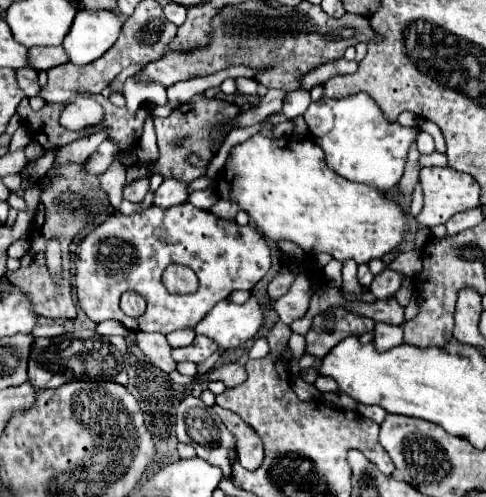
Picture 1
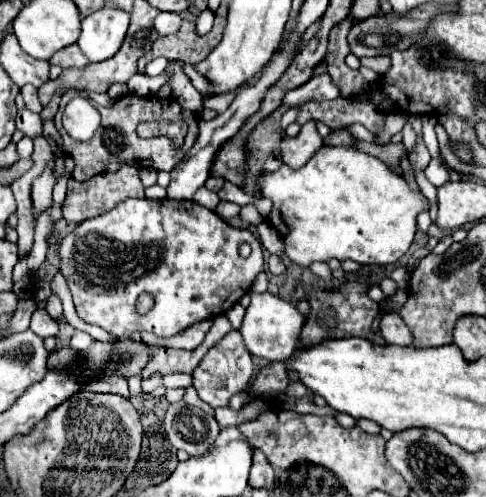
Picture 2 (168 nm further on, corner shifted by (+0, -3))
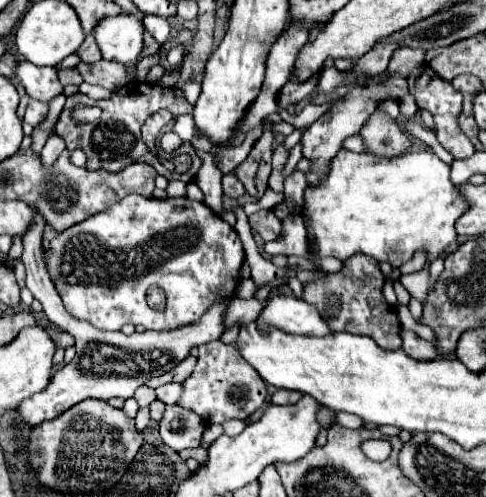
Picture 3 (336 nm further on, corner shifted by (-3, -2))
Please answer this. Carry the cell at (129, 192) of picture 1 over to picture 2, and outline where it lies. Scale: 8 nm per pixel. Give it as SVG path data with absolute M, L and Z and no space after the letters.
M124 164L114 172L104 172L98 174L86 182L76 182L74 178L68 180L68 192L66 192L66 200L64 200L64 208L62 208L62 218L68 224L80 224L88 218L100 216L108 210L112 210L120 200L126 198L144 198L144 186L138 178L138 168Z

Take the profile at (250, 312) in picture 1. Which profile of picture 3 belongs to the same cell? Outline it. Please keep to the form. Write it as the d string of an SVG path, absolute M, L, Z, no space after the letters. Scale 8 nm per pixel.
M277 295L267 299L255 323L263 335L269 335L271 329L281 329L293 335L315 335L315 337L331 333L327 323L321 319L319 311L293 295L291 297Z

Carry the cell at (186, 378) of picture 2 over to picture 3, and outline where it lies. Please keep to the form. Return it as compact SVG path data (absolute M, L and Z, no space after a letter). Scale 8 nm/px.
M169 383L169 385L163 385L163 387L157 387L157 399L165 401L165 403L177 403L181 393L183 393L183 385L181 383Z

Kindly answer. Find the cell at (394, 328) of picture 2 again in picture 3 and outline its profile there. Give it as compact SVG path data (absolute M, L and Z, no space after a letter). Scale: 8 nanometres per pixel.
M401 329L401 339L403 339L403 351L413 357L413 359L435 359L437 353L435 353L435 347L433 343L421 339L419 335L415 335L413 331L407 331L407 329Z

